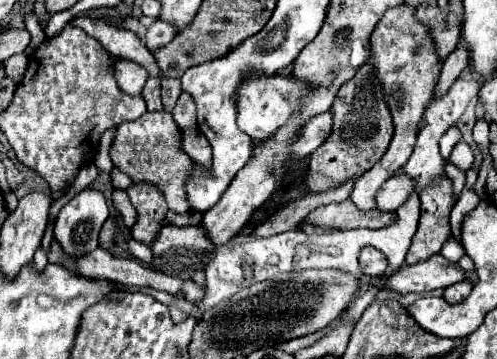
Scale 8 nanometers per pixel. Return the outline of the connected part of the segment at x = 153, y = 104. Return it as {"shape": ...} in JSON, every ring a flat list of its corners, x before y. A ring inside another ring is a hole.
{"shape":[[149,79,145,83,145,89,143,89,143,99,147,103,147,111,161,111,163,105,161,105,161,81,159,79]]}

